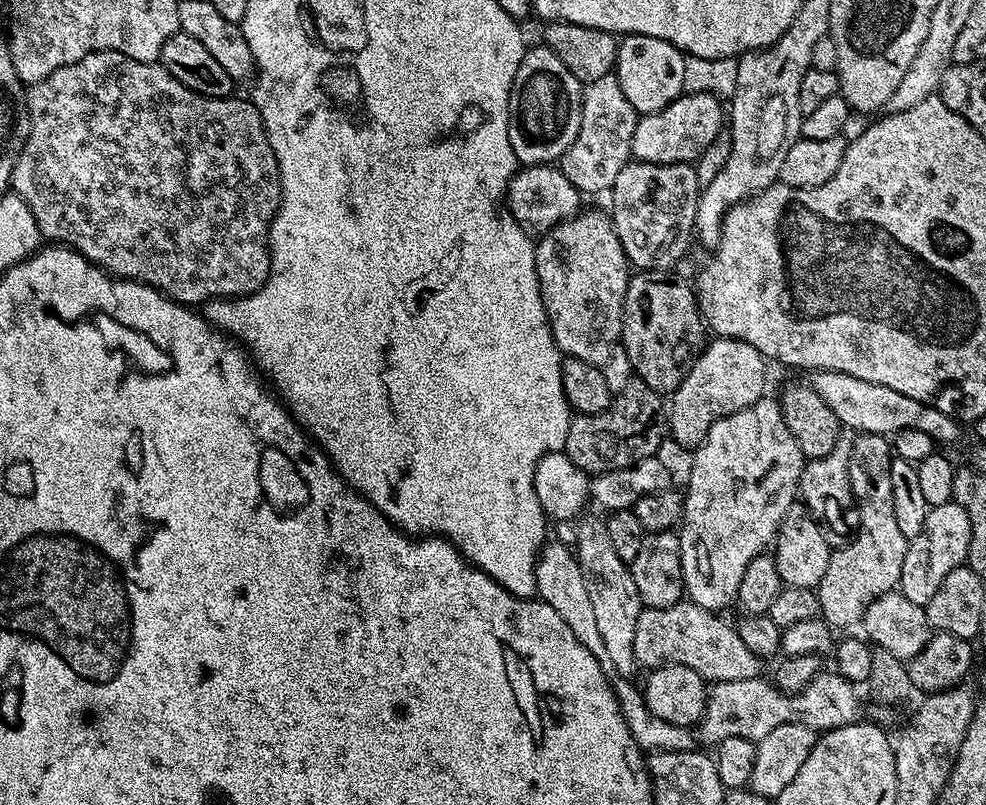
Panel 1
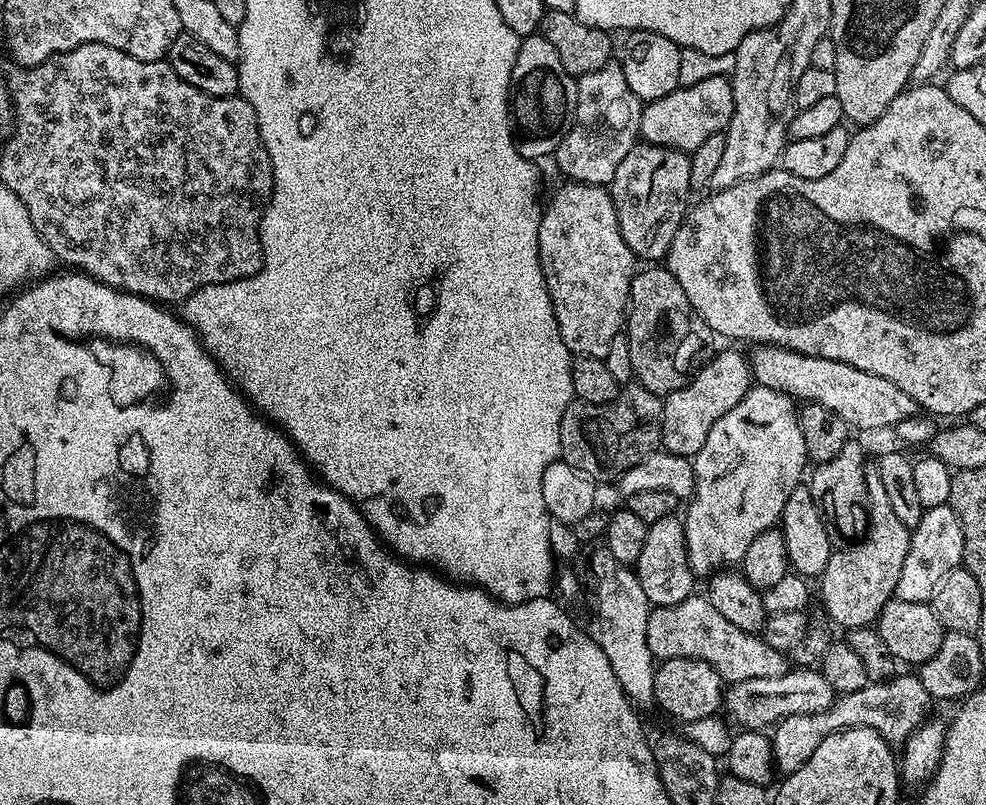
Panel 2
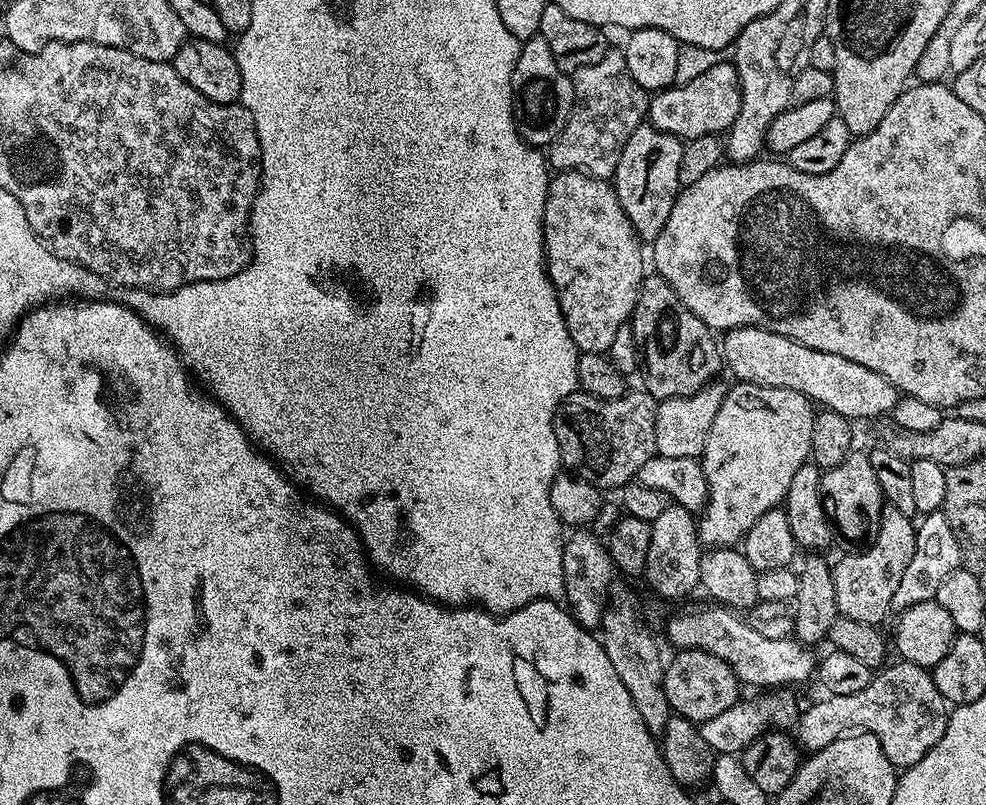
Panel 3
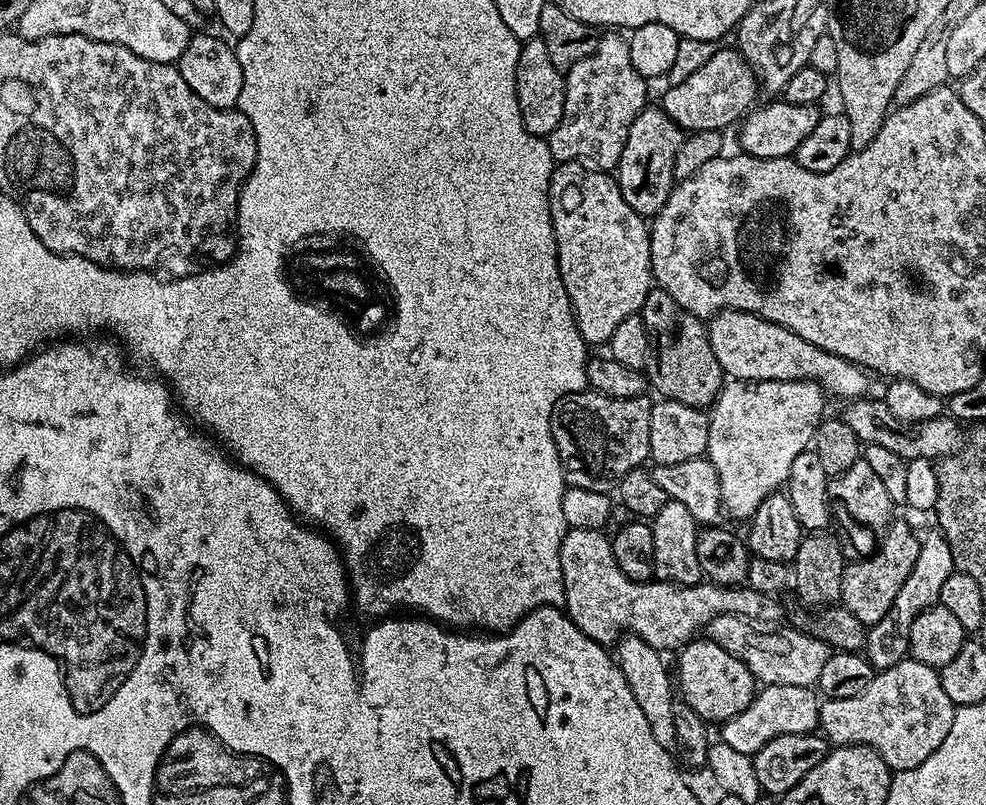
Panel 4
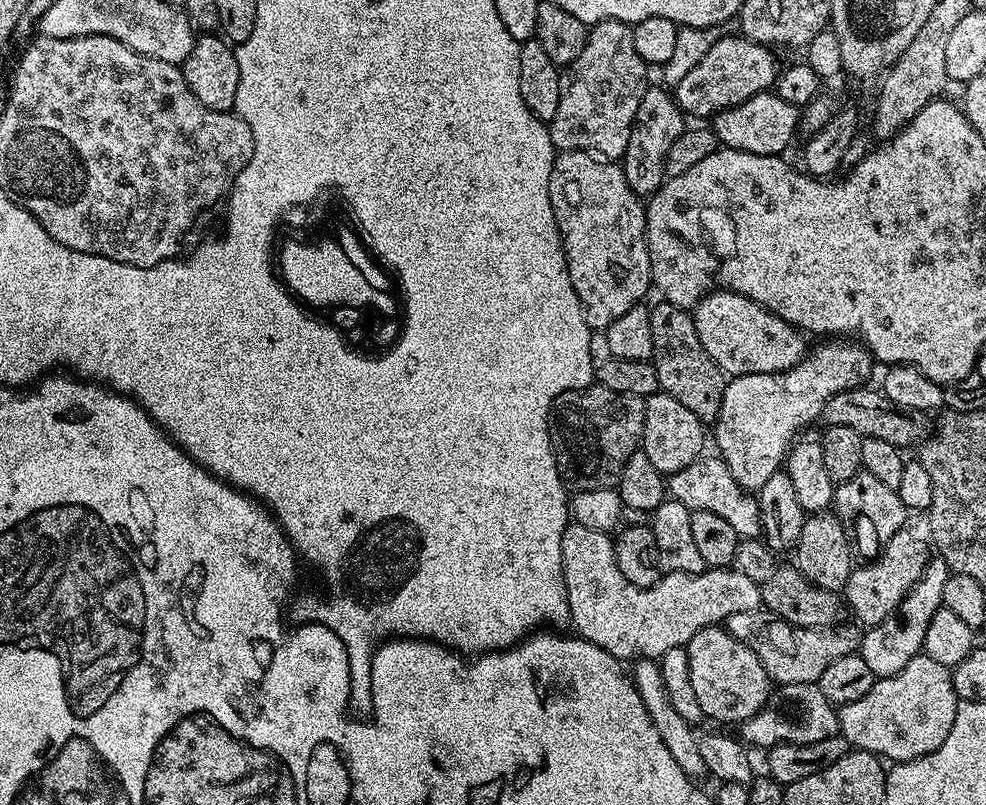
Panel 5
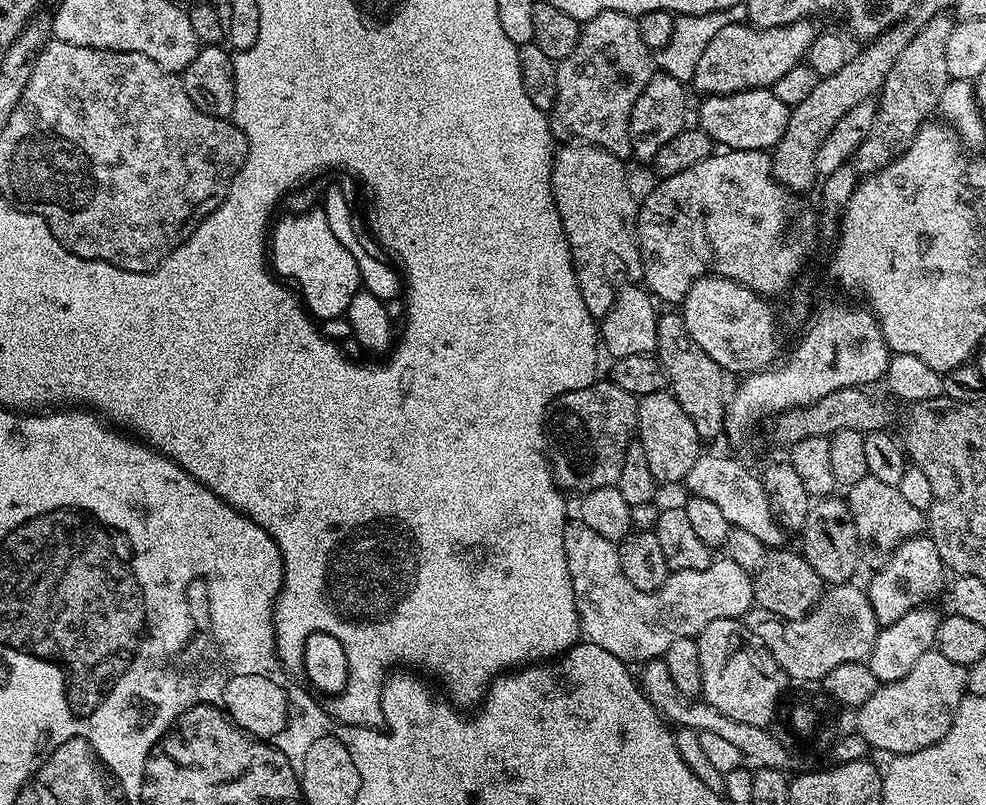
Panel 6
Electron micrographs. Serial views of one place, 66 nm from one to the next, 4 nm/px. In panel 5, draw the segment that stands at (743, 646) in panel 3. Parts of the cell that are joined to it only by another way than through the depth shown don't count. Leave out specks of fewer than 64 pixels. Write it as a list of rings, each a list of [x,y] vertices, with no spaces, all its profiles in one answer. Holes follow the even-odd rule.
[[[756,612],[734,614],[726,621],[726,627],[731,636],[738,638],[743,644],[751,645],[762,666],[777,685],[815,685],[822,670],[826,670],[830,662],[838,662],[838,658],[853,655],[860,646],[861,629],[851,628],[848,624],[841,623],[830,628],[794,628],[779,618],[768,618],[765,624],[756,618]]]

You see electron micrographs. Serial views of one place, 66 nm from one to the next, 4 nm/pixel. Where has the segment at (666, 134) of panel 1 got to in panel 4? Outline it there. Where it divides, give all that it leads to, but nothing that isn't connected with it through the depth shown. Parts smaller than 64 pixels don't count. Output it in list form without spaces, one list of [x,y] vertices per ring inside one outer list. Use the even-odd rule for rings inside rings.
[[[717,47],[714,58],[706,62],[686,82],[667,89],[662,107],[665,114],[685,133],[702,130],[728,130],[732,123],[743,121],[746,113],[757,103],[758,81],[752,68],[735,47]],[[756,100],[756,101],[755,101]],[[736,120],[736,121],[735,121]]]

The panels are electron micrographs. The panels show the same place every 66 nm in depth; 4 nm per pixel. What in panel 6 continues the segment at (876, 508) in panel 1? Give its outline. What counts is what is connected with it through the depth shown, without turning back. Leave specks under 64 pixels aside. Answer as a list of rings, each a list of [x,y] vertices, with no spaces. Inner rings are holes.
[[[921,534],[911,536],[905,544],[896,547],[895,552],[886,560],[883,566],[872,576],[872,581],[866,584],[868,601],[876,615],[876,621],[881,626],[898,622],[910,610],[927,605],[931,596],[945,591],[946,569],[938,554],[938,546],[934,546],[931,536]],[[881,571],[881,572],[880,572]]]

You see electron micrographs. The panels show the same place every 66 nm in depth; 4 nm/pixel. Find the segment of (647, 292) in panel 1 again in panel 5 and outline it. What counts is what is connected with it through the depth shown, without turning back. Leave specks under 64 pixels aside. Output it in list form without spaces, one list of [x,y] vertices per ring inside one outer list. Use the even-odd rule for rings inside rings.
[[[667,302],[651,305],[650,334],[654,337],[654,350],[650,363],[658,374],[660,391],[682,402],[690,414],[694,414],[705,426],[715,425],[722,410],[722,394],[726,374],[716,365],[714,358],[706,354],[706,346],[698,339],[698,330],[692,321],[692,312]]]

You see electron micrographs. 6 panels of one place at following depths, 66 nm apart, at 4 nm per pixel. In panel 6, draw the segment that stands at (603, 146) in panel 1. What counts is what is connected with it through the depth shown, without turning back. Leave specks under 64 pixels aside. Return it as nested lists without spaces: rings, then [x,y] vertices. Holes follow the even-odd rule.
[[[603,12],[594,18],[583,21],[578,38],[578,46],[556,66],[556,97],[548,116],[548,125],[553,137],[560,142],[583,142],[604,148],[615,156],[632,156],[630,138],[630,114],[638,94],[646,90],[646,82],[654,74],[654,56],[646,42],[642,40],[639,19],[627,12]]]

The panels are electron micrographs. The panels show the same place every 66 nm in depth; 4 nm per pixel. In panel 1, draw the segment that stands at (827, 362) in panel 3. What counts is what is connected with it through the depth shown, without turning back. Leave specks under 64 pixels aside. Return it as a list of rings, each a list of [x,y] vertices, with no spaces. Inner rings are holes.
[[[817,372],[814,376],[816,392],[834,410],[841,425],[856,434],[874,434],[891,438],[898,430],[923,430],[937,445],[952,444],[960,436],[961,421],[950,414],[942,414],[934,406],[926,402],[918,402],[918,398],[910,398],[906,394],[898,394],[898,390],[890,390],[890,386],[882,386],[874,382],[862,382],[862,378],[850,378],[850,374],[841,372]]]

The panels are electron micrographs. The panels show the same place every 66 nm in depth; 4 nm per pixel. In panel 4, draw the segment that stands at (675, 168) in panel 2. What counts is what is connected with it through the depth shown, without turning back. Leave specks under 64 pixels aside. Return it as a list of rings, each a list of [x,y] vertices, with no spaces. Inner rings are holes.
[[[645,106],[638,114],[638,118],[634,118],[634,126],[630,126],[630,134],[626,134],[626,146],[622,146],[622,158],[616,163],[614,169],[616,183],[622,190],[622,198],[626,198],[626,202],[630,202],[630,210],[634,210],[645,218],[658,215],[662,206],[666,206],[666,198],[670,198],[674,187],[674,158],[686,135],[684,129],[679,128],[665,114],[663,107],[652,107]]]

